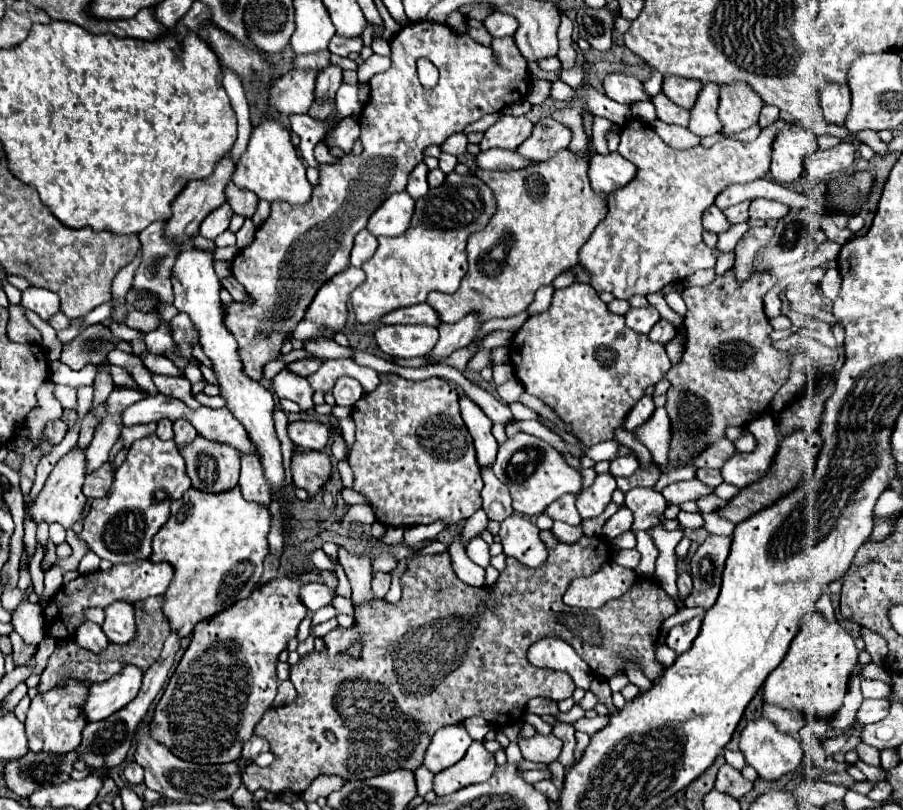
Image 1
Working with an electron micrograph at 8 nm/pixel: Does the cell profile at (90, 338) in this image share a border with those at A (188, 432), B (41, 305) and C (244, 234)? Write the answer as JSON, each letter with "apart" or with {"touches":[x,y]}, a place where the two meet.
{"A":"apart","B":"apart","C":"apart"}

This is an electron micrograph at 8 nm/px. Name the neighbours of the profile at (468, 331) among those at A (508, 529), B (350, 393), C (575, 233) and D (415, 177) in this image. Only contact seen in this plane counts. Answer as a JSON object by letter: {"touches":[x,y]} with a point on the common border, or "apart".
{"A":"apart","B":"apart","C":{"touches":[462,317]},"D":"apart"}

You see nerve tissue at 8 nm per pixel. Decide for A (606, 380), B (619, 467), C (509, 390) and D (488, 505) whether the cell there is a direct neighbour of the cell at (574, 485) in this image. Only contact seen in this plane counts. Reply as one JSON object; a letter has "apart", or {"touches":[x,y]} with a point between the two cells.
{"A":"apart","B":"apart","C":"apart","D":{"touches":[504,486]}}

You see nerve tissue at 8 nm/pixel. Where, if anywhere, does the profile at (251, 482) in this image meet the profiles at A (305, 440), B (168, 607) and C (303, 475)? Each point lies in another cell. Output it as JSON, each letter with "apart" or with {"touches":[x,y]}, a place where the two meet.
{"A":"apart","B":{"touches":[249,500]},"C":"apart"}

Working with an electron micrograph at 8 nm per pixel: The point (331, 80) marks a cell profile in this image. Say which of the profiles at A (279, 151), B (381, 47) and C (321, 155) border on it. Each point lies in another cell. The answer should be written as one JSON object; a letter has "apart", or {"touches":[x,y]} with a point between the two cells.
{"A":"apart","B":"apart","C":"apart"}

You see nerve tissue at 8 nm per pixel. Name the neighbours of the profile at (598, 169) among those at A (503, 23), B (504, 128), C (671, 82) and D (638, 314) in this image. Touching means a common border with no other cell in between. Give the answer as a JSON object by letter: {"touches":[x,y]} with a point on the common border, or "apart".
{"A":"apart","B":"apart","C":"apart","D":"apart"}

